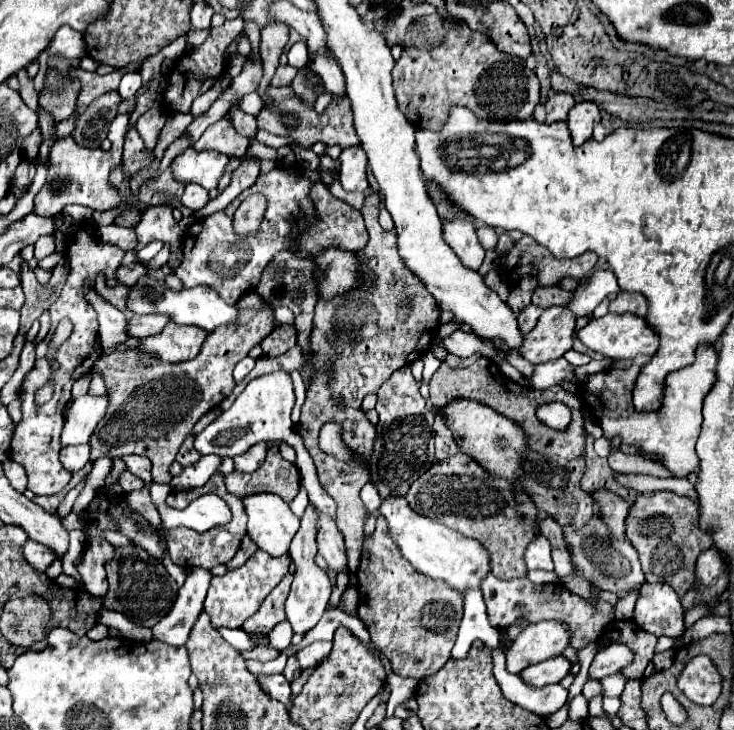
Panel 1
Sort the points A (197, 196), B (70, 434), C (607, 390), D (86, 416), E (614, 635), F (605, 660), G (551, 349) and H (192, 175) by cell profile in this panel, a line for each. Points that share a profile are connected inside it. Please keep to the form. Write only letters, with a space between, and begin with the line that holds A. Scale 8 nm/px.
A
B D
C
E
F
G
H

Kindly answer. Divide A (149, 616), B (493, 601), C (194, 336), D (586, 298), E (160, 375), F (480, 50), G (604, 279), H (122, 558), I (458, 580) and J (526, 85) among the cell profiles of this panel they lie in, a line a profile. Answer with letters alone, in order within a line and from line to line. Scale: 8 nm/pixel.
A H
B
C
D G
E
F J
I

